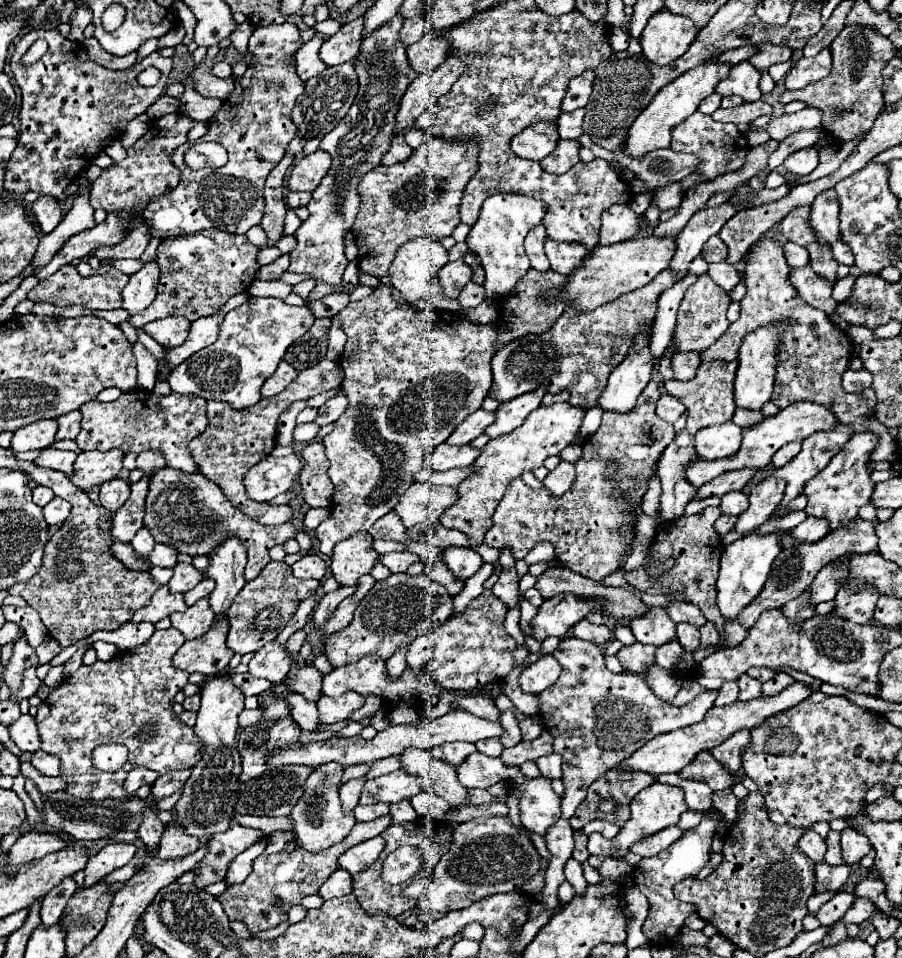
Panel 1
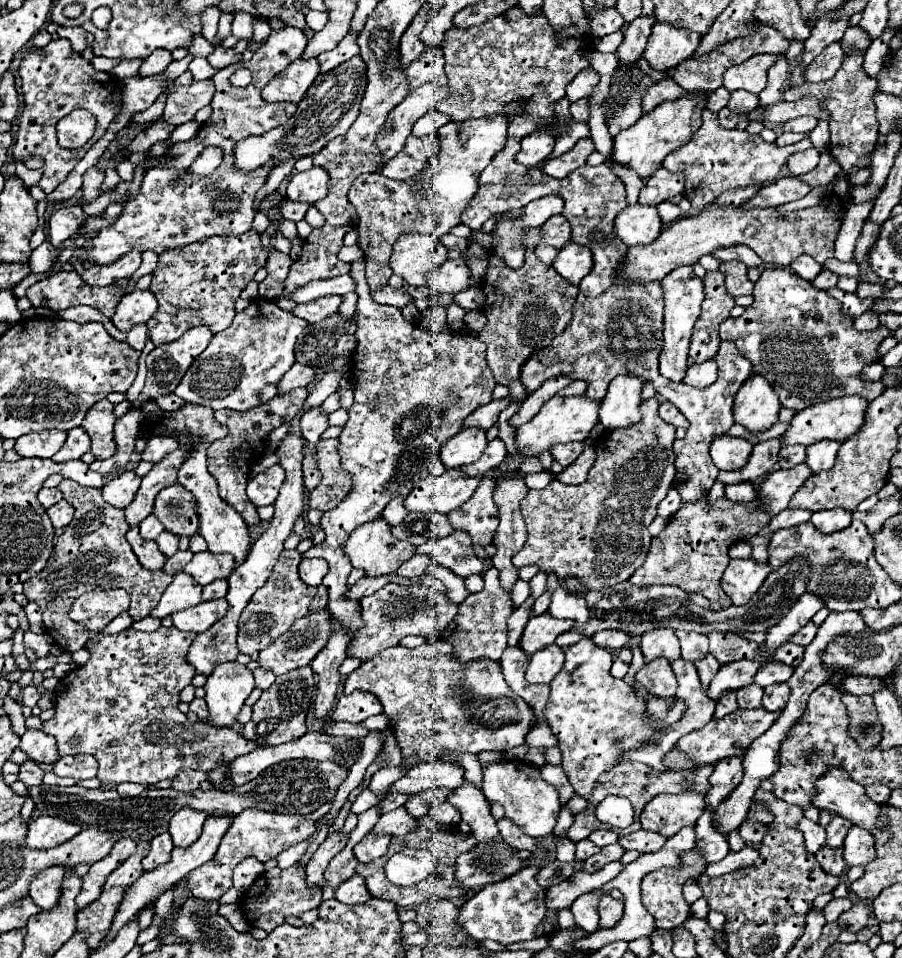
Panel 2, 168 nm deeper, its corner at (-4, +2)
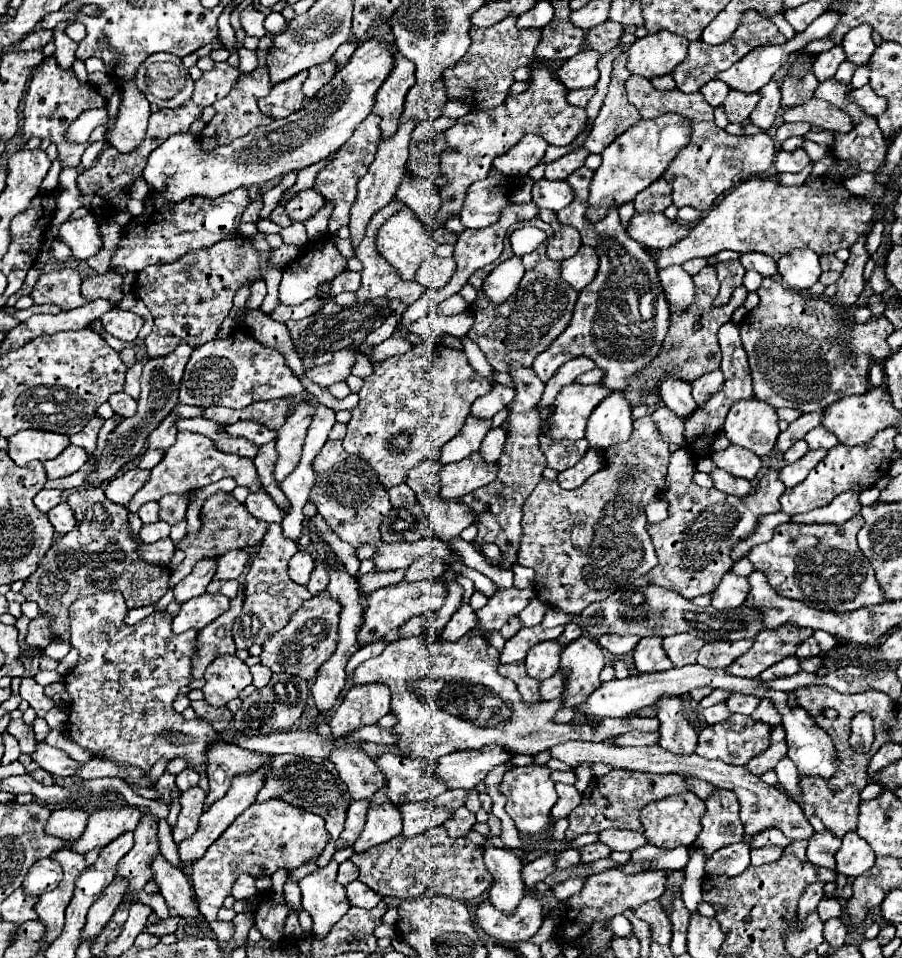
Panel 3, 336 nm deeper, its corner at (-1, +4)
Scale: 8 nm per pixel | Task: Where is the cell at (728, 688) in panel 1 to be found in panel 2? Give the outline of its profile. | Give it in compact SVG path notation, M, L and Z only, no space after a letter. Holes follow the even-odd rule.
M728 692L718 704L716 704L716 718L722 718L722 716L728 716L728 714L732 714L734 710L736 710L738 706L736 706L736 692Z

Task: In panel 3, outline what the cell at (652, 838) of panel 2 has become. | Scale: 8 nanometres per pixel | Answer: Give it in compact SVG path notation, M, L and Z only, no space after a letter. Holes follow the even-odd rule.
M609 828L609 830L603 830L599 832L599 842L607 844L611 850L627 850L627 852L633 852L647 842L647 838L639 832L633 832L633 830L617 830L617 828Z

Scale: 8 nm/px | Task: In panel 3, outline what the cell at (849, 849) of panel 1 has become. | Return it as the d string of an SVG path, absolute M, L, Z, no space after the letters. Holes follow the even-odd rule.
M847 832L843 836L843 846L835 854L835 860L839 874L859 876L875 864L875 854L869 842L859 838L855 832Z

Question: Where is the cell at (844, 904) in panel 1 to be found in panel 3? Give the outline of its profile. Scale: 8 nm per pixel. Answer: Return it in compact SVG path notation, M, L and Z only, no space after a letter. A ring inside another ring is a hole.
M823 898L817 906L817 914L823 922L827 922L829 918L835 918L835 916L841 916L841 904L837 898Z

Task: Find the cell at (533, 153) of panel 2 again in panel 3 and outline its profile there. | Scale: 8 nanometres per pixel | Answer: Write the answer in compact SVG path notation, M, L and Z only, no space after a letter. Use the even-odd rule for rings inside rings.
M525 134L509 152L493 160L495 168L507 176L525 176L545 156L547 142L535 134Z

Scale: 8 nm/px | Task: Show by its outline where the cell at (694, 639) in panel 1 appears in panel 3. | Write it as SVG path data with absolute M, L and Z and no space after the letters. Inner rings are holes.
M675 634L663 640L663 648L675 668L695 664L697 654L705 642L693 634Z

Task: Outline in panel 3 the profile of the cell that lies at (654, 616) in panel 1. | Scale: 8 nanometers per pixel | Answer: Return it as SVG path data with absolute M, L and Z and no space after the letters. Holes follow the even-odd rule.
M641 638L633 650L633 662L637 672L661 672L673 668L671 660L663 650L663 638Z

